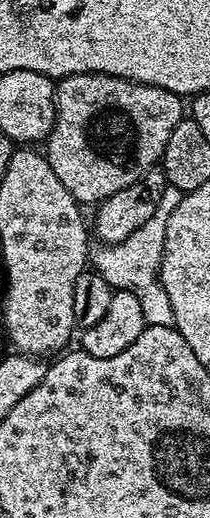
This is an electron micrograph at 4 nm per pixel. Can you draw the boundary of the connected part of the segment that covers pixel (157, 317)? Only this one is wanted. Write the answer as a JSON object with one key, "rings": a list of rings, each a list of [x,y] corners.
{"rings":[[[168,187],[164,197],[149,219],[139,230],[133,231],[123,242],[115,244],[104,244],[101,249],[93,253],[94,272],[100,273],[106,281],[116,290],[127,289],[137,299],[141,299],[141,311],[145,315],[148,325],[170,325],[175,324],[173,303],[169,301],[169,295],[165,293],[165,287],[161,285],[159,278],[159,264],[163,258],[165,247],[165,227],[173,207],[183,197],[179,189]]]}

